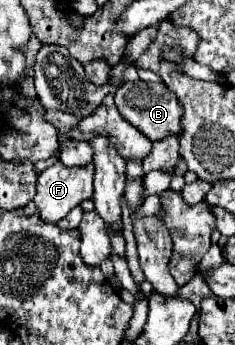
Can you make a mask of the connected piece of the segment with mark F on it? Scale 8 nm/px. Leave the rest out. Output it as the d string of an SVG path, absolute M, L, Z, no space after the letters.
M61 162L43 170L37 176L35 206L43 222L59 222L71 208L91 198L93 194L93 164L67 168Z

